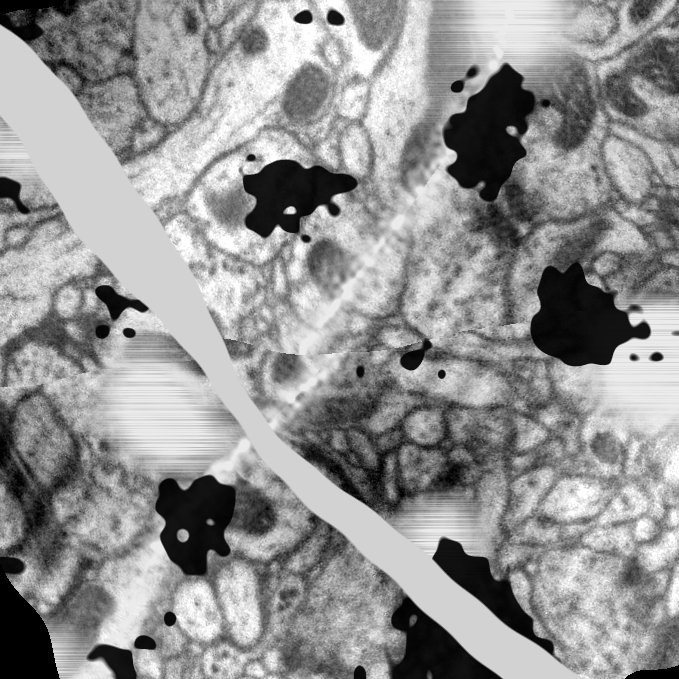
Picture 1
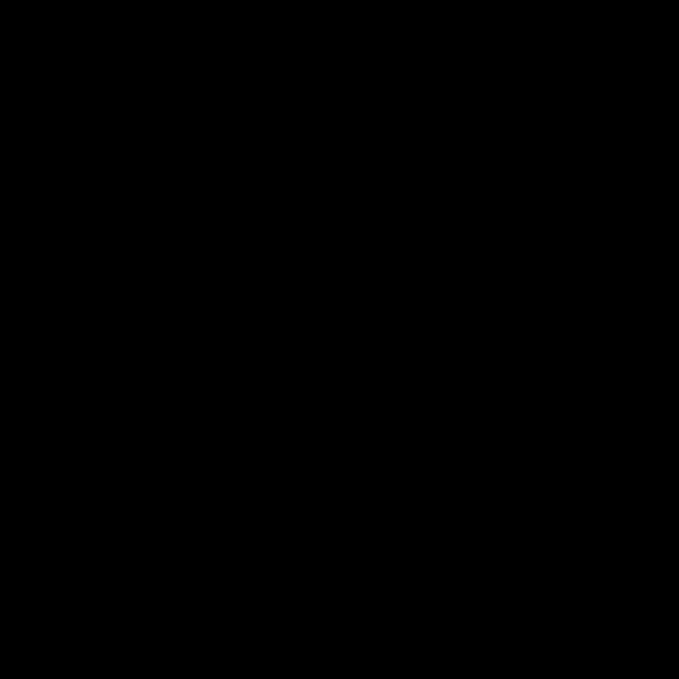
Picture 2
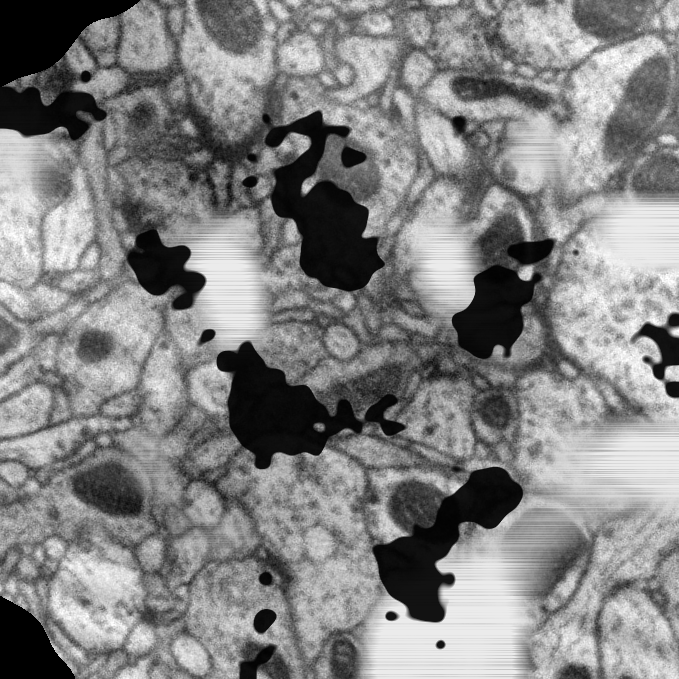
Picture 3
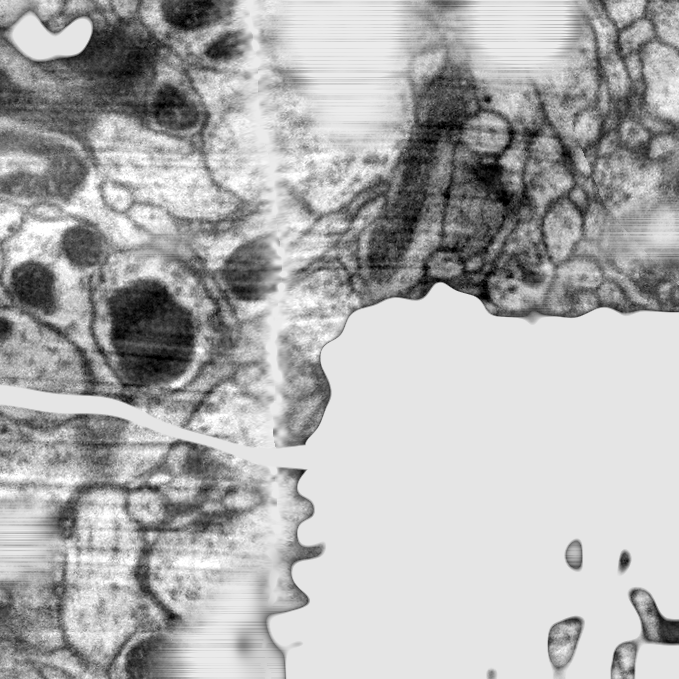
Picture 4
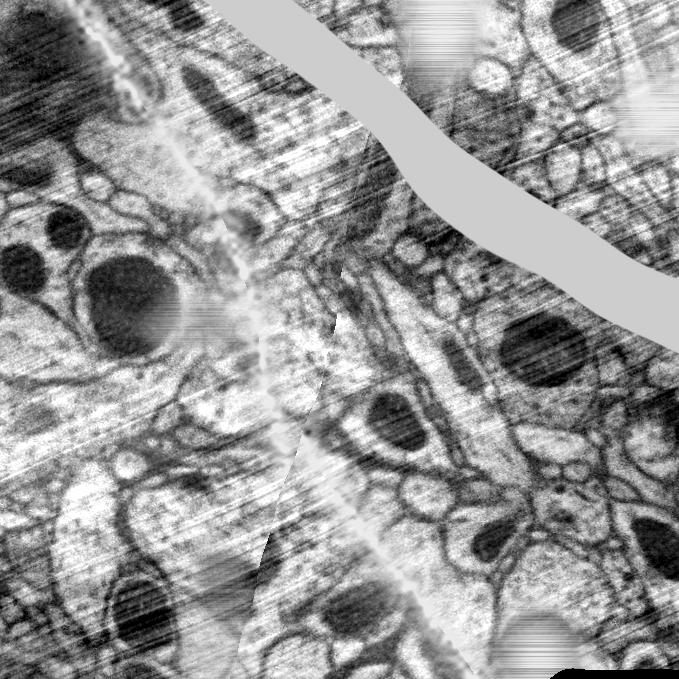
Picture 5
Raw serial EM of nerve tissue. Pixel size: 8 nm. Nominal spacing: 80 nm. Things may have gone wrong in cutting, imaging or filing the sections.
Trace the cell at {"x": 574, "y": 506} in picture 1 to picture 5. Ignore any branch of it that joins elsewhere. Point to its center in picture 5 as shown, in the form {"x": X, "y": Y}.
{"x": 565, "y": 162}

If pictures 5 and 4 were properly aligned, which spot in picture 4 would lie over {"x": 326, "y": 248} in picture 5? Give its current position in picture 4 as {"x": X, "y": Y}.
{"x": 365, "y": 238}

